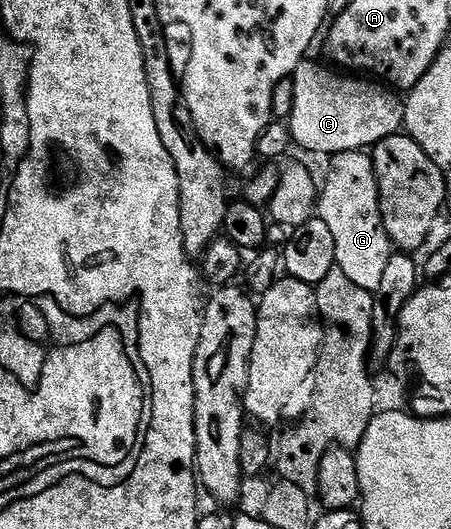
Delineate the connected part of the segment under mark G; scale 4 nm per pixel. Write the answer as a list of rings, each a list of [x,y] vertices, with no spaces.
[[[357,150],[334,154],[330,161],[325,183],[322,182],[319,191],[317,213],[334,236],[336,266],[357,287],[373,292],[383,280],[384,270],[393,252],[392,241],[382,221],[373,158],[368,152]]]

